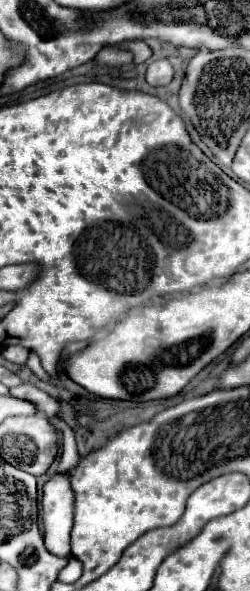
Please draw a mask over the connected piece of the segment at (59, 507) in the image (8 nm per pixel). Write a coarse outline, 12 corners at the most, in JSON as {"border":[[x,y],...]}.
{"border":[[70,474],[42,488],[42,524],[48,552],[70,556]]}

